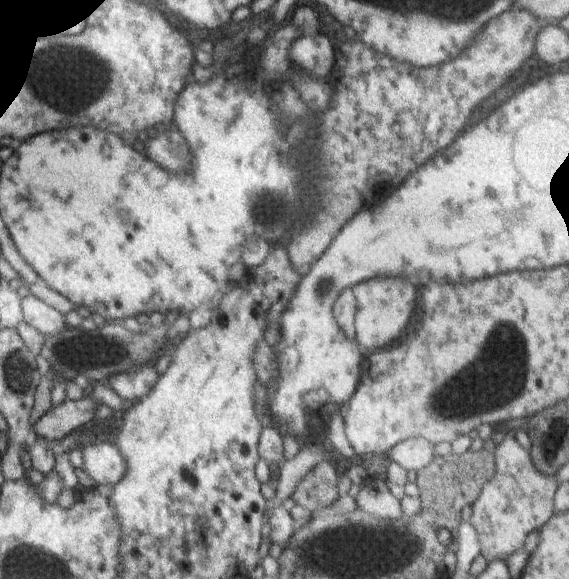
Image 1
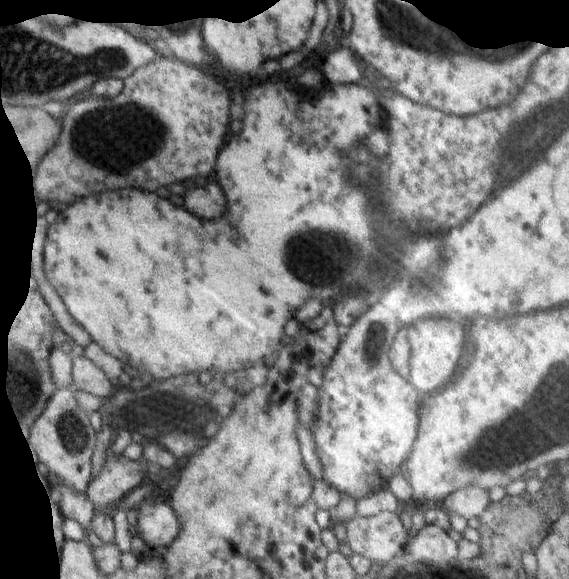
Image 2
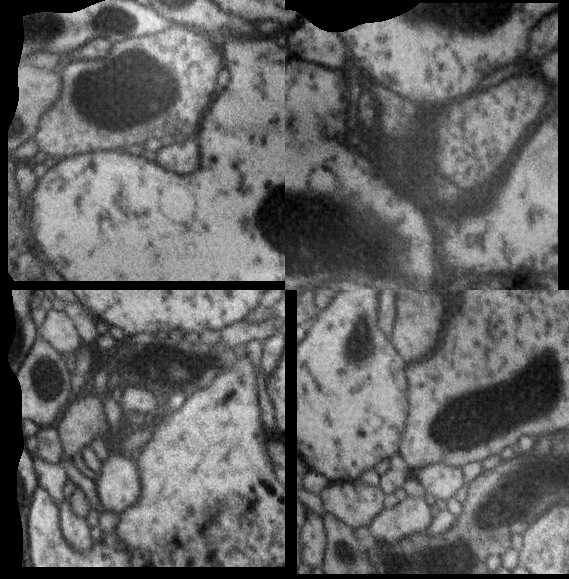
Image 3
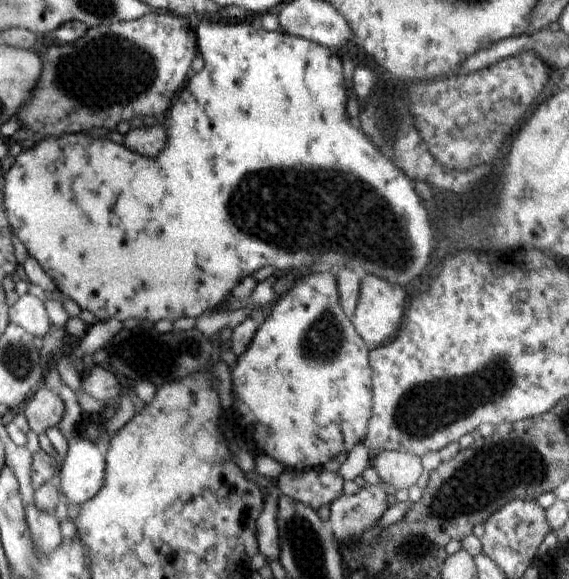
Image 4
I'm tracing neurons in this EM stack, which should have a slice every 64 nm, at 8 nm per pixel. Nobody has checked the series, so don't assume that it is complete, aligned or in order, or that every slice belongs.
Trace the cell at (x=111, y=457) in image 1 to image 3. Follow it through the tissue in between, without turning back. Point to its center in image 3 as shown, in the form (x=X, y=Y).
(x=119, y=482)

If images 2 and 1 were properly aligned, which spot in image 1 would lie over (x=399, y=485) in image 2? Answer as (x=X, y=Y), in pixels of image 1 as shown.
(x=341, y=439)

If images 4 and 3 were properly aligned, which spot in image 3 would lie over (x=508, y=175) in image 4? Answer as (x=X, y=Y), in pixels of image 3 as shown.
(x=518, y=195)

